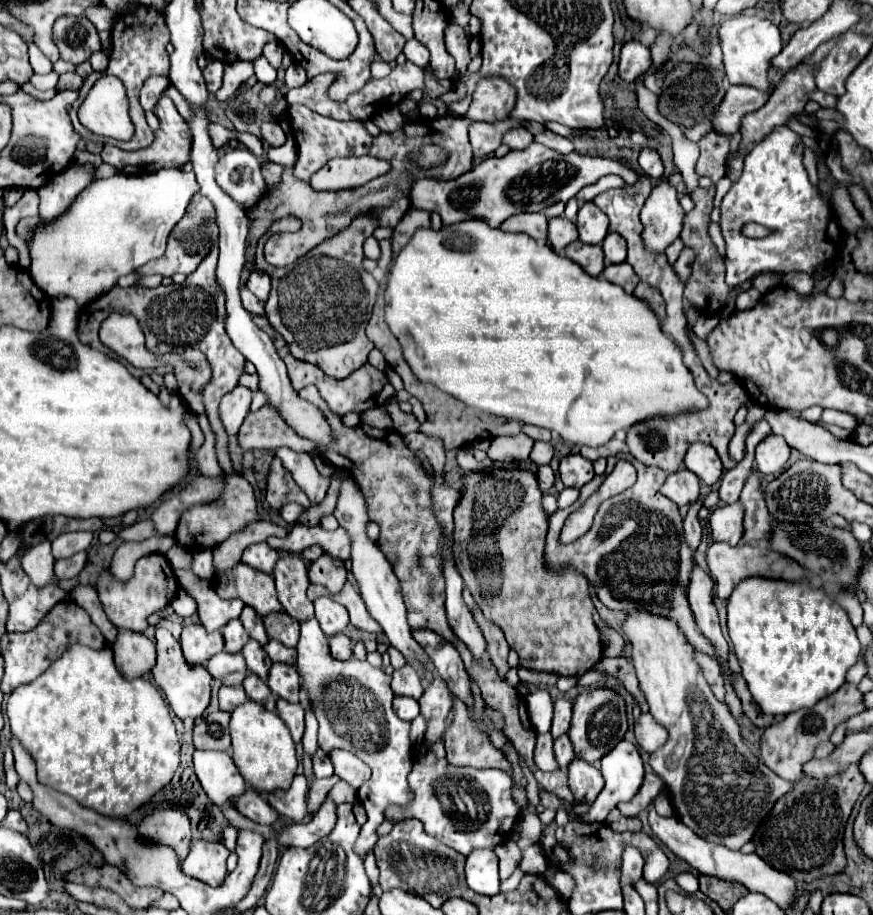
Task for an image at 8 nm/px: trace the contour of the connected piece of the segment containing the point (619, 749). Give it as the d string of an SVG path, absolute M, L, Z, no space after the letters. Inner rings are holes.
M622 739L608 755L604 755L600 763L606 785L592 803L590 811L580 815L580 821L584 823L602 823L610 809L614 809L620 801L630 801L636 795L644 779L640 751L630 741Z

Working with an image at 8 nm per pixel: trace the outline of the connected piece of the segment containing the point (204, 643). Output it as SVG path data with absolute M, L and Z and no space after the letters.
M200 623L186 625L180 637L182 653L192 665L206 665L206 661L224 649L224 639L220 631L208 633Z

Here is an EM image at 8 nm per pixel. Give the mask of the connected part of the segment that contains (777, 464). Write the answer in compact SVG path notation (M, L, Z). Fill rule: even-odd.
M768 435L756 445L756 465L760 473L780 473L790 459L790 447L778 435Z

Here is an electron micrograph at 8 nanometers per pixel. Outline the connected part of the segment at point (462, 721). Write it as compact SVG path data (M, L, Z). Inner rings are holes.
M454 701L454 721L444 735L446 759L452 765L476 767L476 769L492 769L500 767L512 775L512 765L502 751L498 751L490 739L478 729L464 701Z

